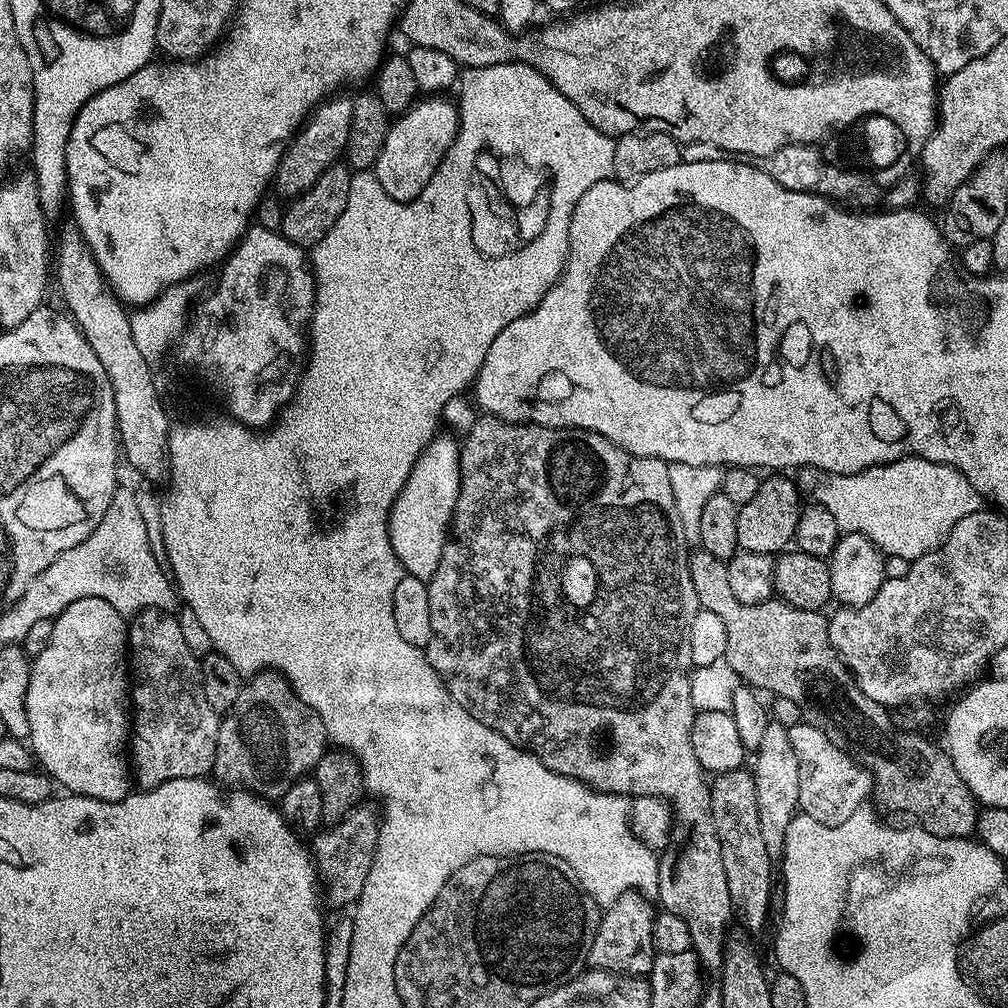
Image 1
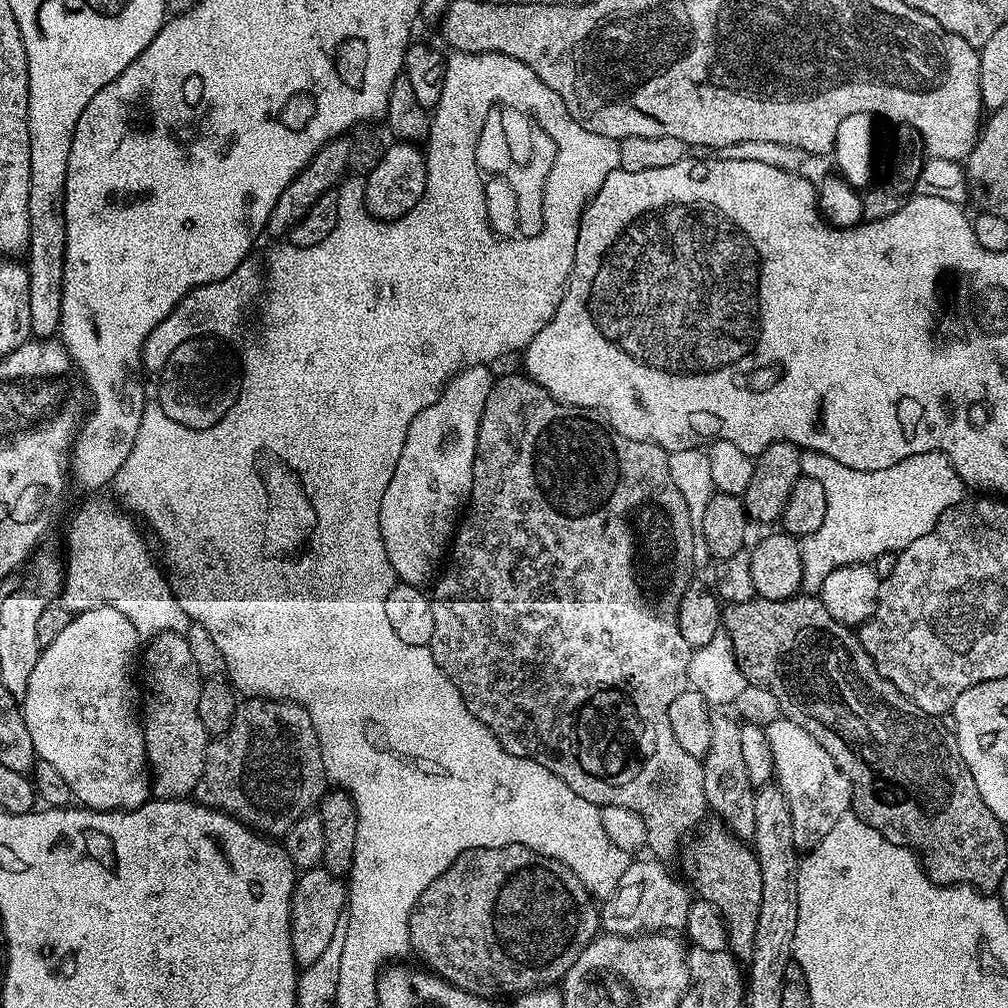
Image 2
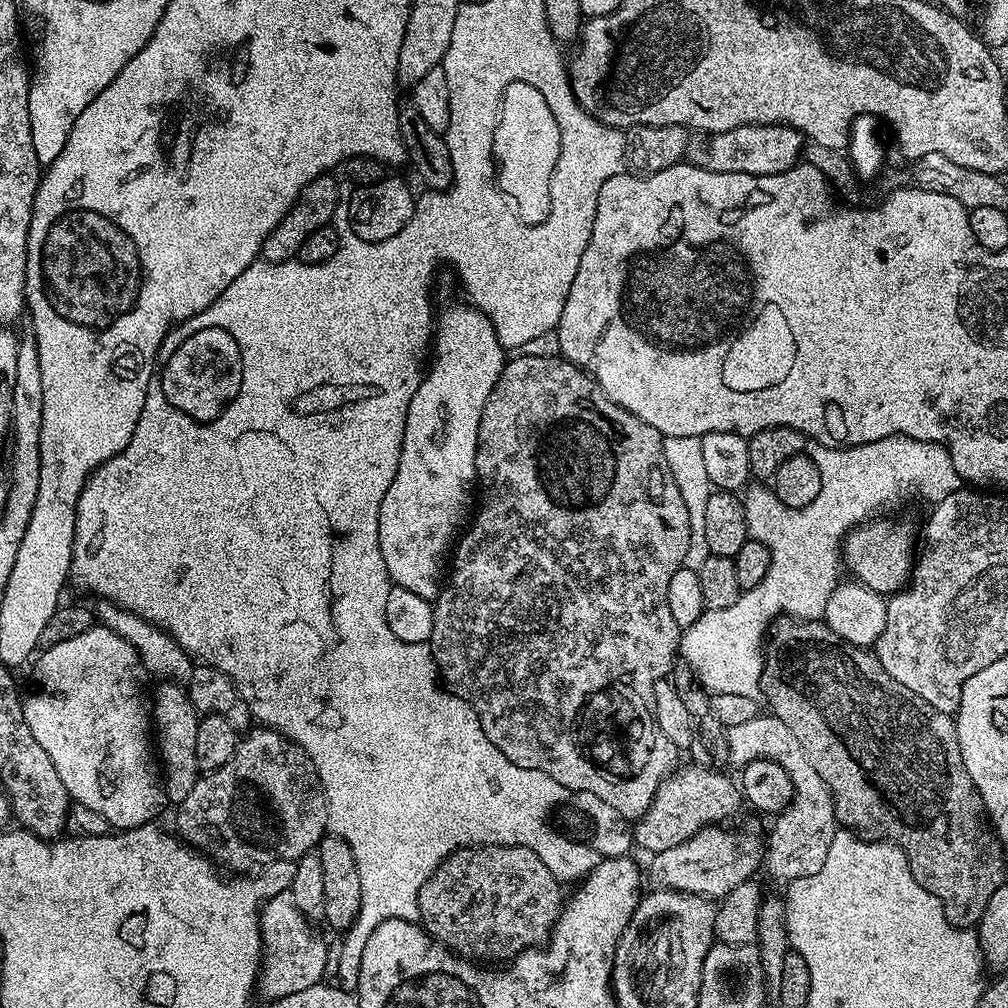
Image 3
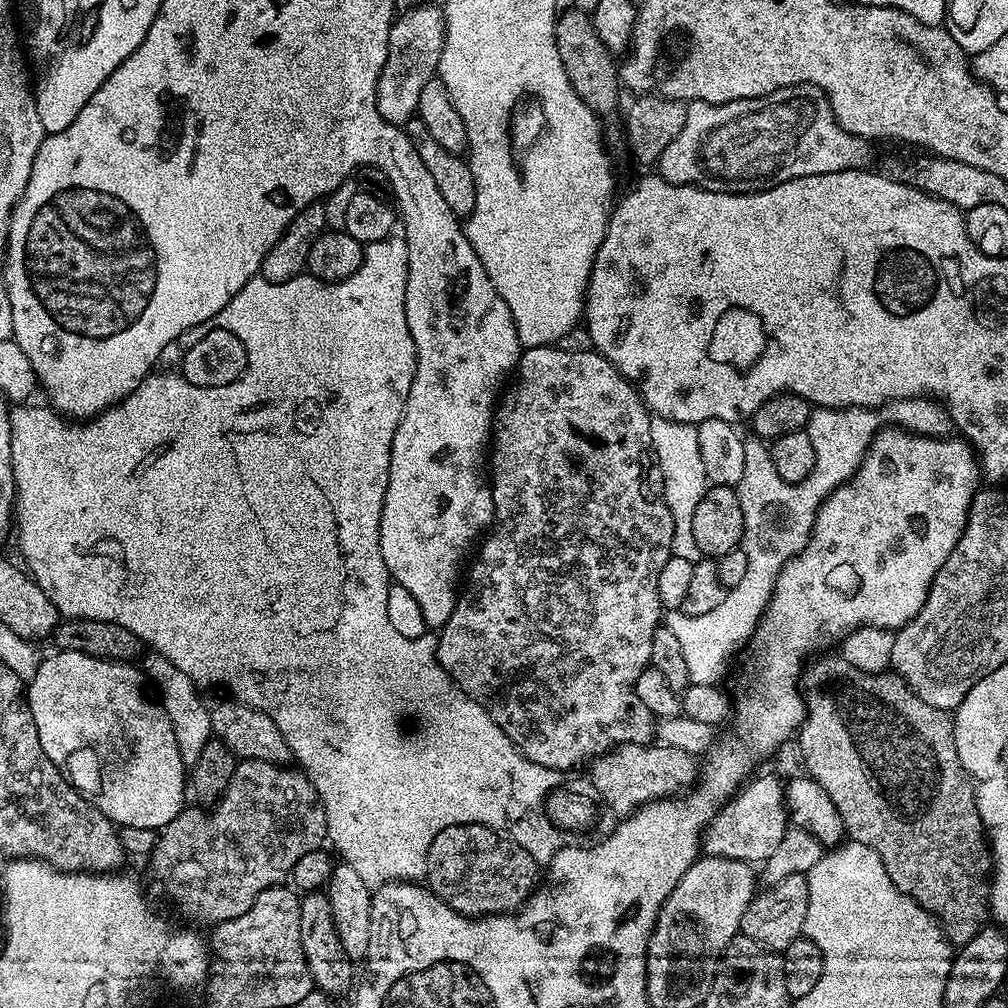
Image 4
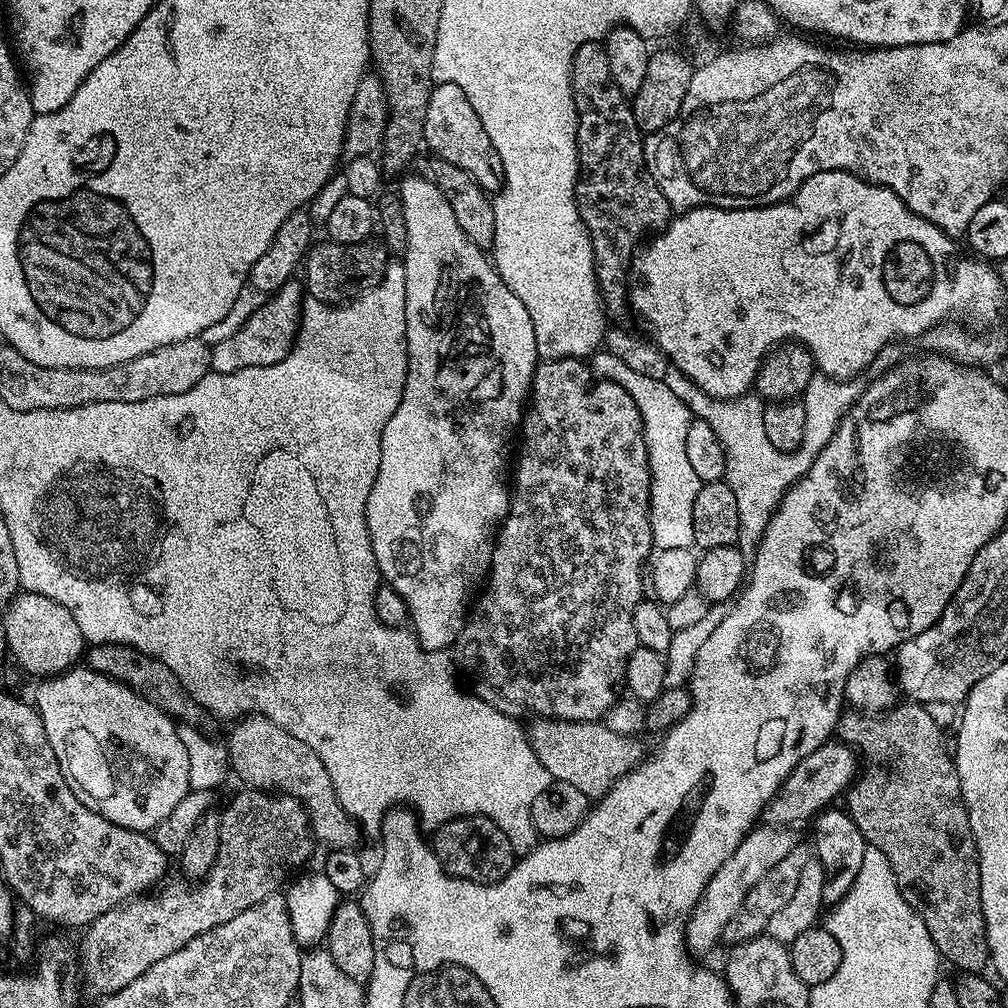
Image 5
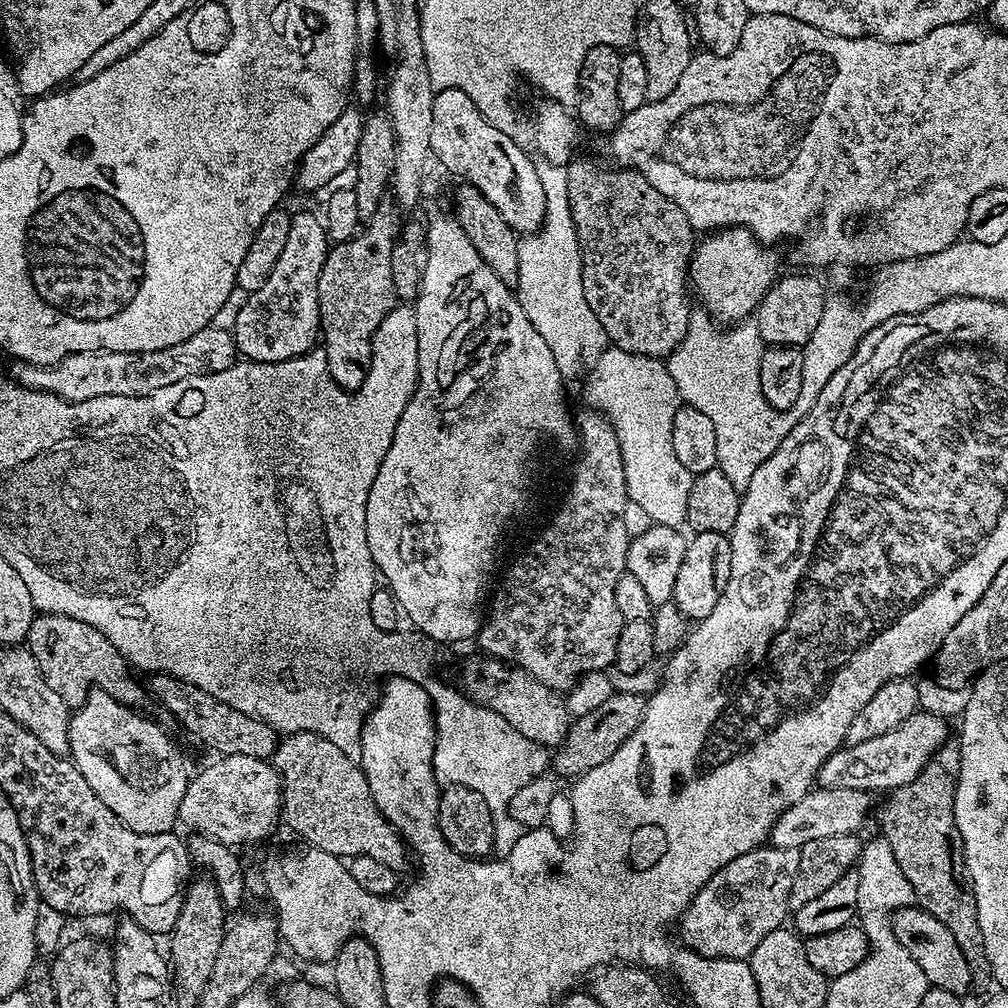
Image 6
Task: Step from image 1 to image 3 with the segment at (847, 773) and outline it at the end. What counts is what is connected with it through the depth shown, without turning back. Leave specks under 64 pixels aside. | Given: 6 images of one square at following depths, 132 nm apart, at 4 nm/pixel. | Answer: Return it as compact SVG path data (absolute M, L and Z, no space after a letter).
M757 714L750 718L750 722L727 729L726 756L736 766L743 766L759 758L778 762L778 766L786 770L792 783L792 800L786 809L788 832L772 832L766 836L766 868L768 864L773 878L783 882L818 874L818 870L822 870L822 862L826 862L830 842L834 842L834 834L838 831L836 811L826 782L822 782L818 770L810 766L810 758L806 758L798 738L794 738L786 722L771 714Z

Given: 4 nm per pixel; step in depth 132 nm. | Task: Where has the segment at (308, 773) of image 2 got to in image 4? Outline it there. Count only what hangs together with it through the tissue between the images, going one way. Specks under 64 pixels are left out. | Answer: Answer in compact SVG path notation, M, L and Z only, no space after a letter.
M240 760L222 798L211 810L200 806L185 807L178 818L159 829L150 855L152 876L180 907L186 919L215 926L230 918L238 918L238 914L246 914L246 910L254 906L258 894L283 885L298 858L321 847L327 834L326 814L316 786L299 767Z

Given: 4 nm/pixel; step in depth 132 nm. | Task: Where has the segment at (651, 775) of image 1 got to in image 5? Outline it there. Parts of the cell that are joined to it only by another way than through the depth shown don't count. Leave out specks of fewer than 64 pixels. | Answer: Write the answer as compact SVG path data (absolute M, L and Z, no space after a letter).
M583 359L544 360L537 363L536 373L532 375L532 391L519 435L520 457L517 460L515 457L514 460L514 479L510 484L508 514L498 529L496 548L492 552L492 566L486 577L486 587L479 593L470 615L464 621L464 628L456 639L454 660L459 671L463 675L465 672L472 679L470 688L475 696L482 698L510 718L524 718L527 712L536 712L532 714L540 718L599 721L616 703L618 699L616 684L618 686L624 684L626 662L638 646L634 634L634 610L645 595L646 561L654 552L652 523L648 513L652 475L648 465L642 414L634 398L630 398L630 394L626 394L622 386L618 386L613 380L600 379Z

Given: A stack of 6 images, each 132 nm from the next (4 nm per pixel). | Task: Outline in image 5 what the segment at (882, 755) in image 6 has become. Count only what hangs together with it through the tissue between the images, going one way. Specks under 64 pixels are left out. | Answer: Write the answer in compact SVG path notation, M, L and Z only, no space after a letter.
M843 742L823 744L814 754L798 762L791 774L784 779L782 786L766 809L766 820L772 826L796 826L799 820L811 821L816 813L833 803L835 796L843 797L858 775L858 756L849 745Z

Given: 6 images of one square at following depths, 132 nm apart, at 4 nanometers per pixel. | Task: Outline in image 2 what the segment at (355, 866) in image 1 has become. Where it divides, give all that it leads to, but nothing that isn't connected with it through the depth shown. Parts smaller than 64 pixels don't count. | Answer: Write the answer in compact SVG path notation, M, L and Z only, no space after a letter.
M322 866L299 873L292 891L292 957L297 965L303 966L317 960L326 950L334 935L338 914L346 908L346 884L343 879L332 876Z

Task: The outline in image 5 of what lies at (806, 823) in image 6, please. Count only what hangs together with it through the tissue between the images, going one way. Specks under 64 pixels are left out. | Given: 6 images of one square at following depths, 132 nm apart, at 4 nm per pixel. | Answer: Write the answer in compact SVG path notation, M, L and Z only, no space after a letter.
M753 827L738 846L738 850L734 850L734 854L730 854L730 858L726 858L726 862L722 862L720 869L708 880L706 890L694 906L692 915L688 918L688 926L684 930L689 953L697 957L704 956L716 943L721 943L730 918L742 906L746 894L750 894L750 890L758 886L758 882L762 882L762 878L766 878L766 874L770 874L770 870L774 870L774 866L778 866L782 858L786 858L797 848L798 840L791 827L760 827Z

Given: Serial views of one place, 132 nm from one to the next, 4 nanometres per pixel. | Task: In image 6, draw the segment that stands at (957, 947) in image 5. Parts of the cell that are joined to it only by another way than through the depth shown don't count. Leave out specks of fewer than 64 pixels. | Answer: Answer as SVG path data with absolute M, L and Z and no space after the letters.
M939 762L926 765L918 778L887 793L888 801L880 808L879 835L890 842L919 907L934 914L934 918L958 938L958 946L962 946L962 954L968 956L972 967L972 983L980 986L989 983L990 969L983 957L984 939L978 926L976 899L968 868L964 864L964 843L954 822L955 793L956 778L951 771L948 773Z

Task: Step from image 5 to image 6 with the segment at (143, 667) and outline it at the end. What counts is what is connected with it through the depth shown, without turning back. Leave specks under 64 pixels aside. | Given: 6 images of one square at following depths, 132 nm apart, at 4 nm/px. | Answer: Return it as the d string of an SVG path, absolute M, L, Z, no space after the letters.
M155 673L149 677L149 680L149 695L151 697L153 695L188 733L206 747L216 751L217 755L243 754L246 757L268 760L276 752L278 732L271 725L218 702L213 695L198 690L198 686L191 686L190 683L182 682L181 679L173 676Z

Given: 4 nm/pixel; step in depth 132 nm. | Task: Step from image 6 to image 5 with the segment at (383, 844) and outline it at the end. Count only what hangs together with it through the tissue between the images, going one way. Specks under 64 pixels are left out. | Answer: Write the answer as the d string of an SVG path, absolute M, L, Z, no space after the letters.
M249 714L243 718L237 719L237 723L232 728L232 733L226 739L226 747L228 749L228 763L231 771L236 772L245 781L245 785L261 790L275 790L277 793L292 796L300 802L304 811L308 813L308 825L312 827L312 835L317 841L320 840L332 850L352 850L357 846L360 836L362 837L362 829L359 824L353 820L350 814L346 814L346 810L338 802L334 786L330 782L330 774L326 770L326 766L322 764L322 758L318 758L318 754L314 754L314 750L310 746L306 746L306 742L301 742L299 738L294 738L294 734L290 734L290 730L286 730L282 726L278 726L278 722L274 722L270 718L259 714Z

